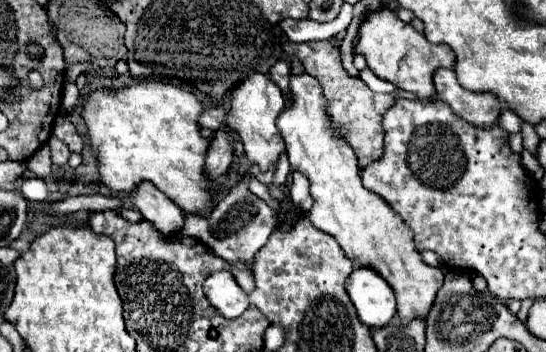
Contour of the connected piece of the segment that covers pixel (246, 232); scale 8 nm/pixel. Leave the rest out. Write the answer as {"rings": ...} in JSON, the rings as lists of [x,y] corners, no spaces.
{"rings":[[[256,166],[248,168],[246,178],[242,178],[228,194],[222,196],[220,204],[214,208],[210,218],[186,215],[183,227],[171,238],[171,241],[188,236],[202,241],[216,256],[224,258],[226,262],[248,262],[248,260],[252,260],[254,254],[268,242],[270,234],[274,232],[274,228],[278,224],[274,210],[248,190],[248,178],[254,176],[260,180],[258,172],[260,170]]]}

